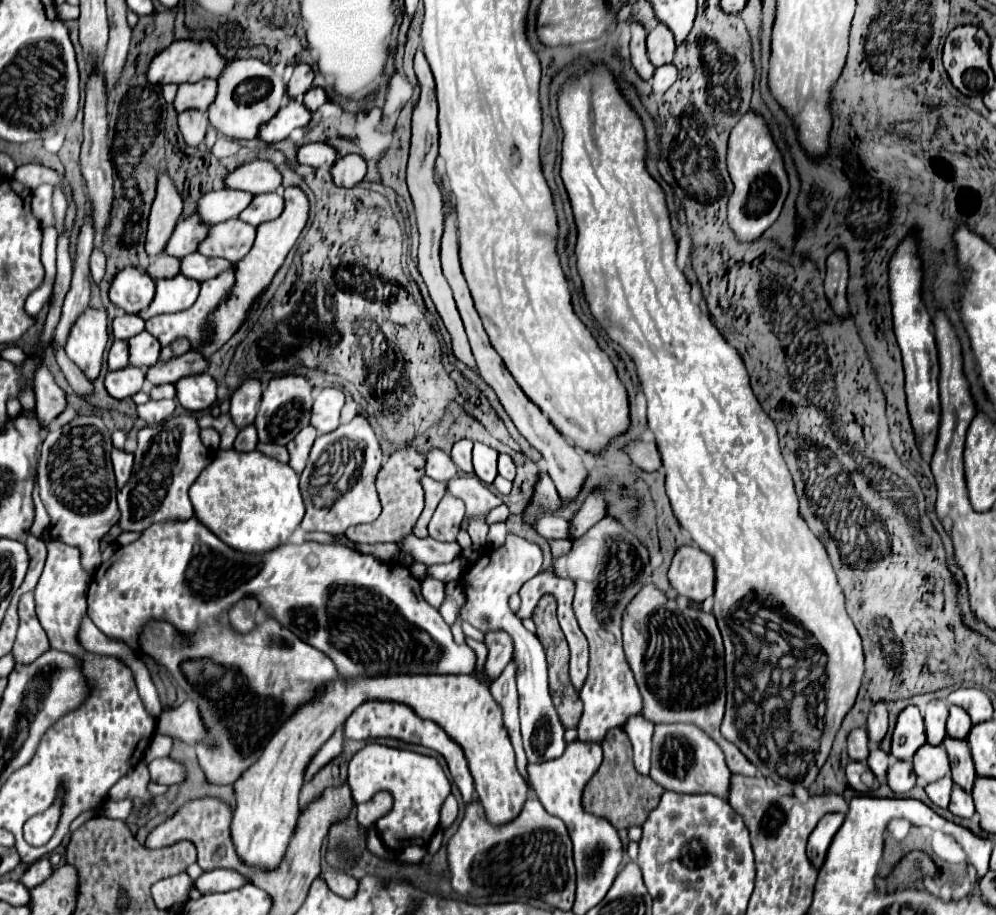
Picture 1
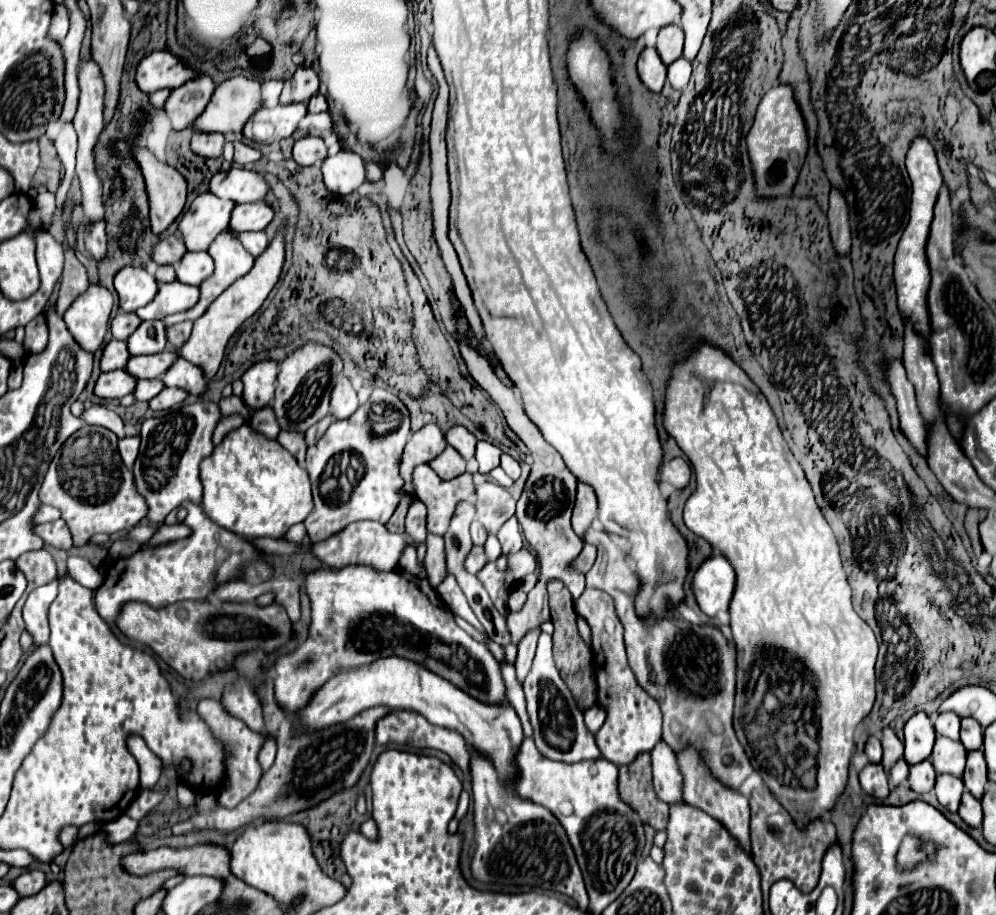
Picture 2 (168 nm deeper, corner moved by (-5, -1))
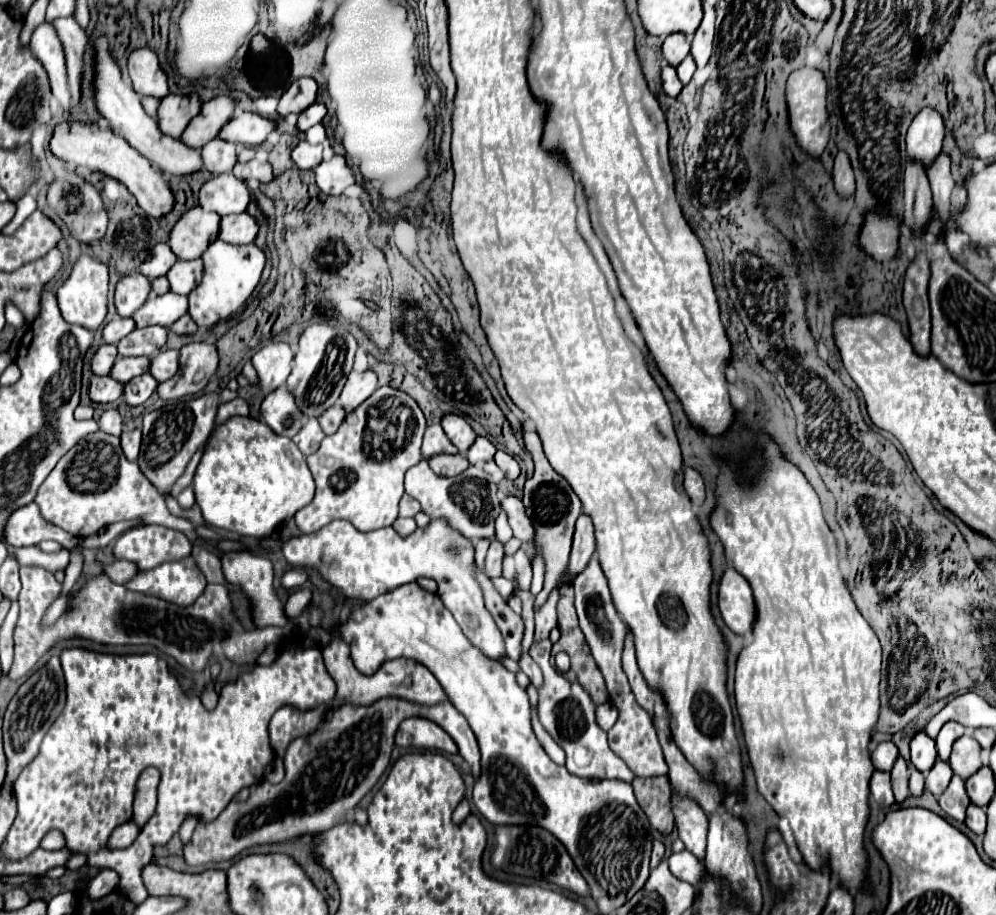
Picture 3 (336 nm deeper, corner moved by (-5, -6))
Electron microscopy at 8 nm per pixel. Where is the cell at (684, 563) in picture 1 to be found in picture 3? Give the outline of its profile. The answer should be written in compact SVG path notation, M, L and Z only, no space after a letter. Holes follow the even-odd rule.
M726 569L720 581L718 607L726 625L734 633L738 635L750 633L756 619L754 595L752 595L750 583L736 569Z

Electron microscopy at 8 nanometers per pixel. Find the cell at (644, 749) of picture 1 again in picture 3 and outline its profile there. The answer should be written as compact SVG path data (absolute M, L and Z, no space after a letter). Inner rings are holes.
M672 793L672 809L676 817L678 837L698 861L704 861L708 817L702 813L702 809L698 809L698 805L690 805L690 801L682 803L682 797L678 797L676 793Z

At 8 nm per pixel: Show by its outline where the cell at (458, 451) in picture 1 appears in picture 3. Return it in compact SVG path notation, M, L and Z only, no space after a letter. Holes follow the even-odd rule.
M446 413L446 415L442 415L442 427L444 427L446 435L450 437L450 441L458 447L458 451L462 455L466 455L466 449L474 443L474 437L476 437L470 423L460 415Z

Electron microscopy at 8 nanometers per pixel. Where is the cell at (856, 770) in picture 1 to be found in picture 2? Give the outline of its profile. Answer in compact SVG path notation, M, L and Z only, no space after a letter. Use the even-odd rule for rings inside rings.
M866 764L860 772L860 786L866 794L872 794L876 798L886 798L890 786L882 764Z

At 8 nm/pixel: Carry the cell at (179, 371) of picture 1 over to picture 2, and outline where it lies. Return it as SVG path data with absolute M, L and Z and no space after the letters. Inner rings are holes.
M164 350L160 354L152 354L152 356L132 356L126 370L136 378L148 378L148 380L160 378L168 372L168 368L178 358L180 358L178 352L170 352L170 350Z

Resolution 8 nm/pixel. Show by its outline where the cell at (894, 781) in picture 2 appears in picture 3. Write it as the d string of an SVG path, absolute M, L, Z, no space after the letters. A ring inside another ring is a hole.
M915 768L911 769L910 774L909 793L912 793L914 797L918 797L918 795L922 795L922 791L924 791L924 775Z

